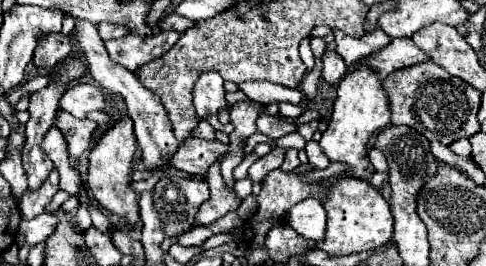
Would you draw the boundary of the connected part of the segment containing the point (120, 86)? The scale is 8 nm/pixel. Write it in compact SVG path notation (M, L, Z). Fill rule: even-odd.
M76 20L76 28L74 28L74 38L78 42L78 46L82 48L88 68L90 68L90 76L106 90L120 94L126 100L128 106L128 116L134 122L134 134L138 138L138 144L142 148L142 162L146 166L146 170L158 170L158 168L166 168L170 166L170 160L174 156L174 152L178 150L178 140L170 128L170 118L166 118L166 110L162 108L160 100L156 94L152 94L148 88L144 88L140 84L140 80L134 76L134 72L122 68L120 64L114 64L114 60L110 60L102 38L98 36L98 30L94 24L86 22L86 20Z

